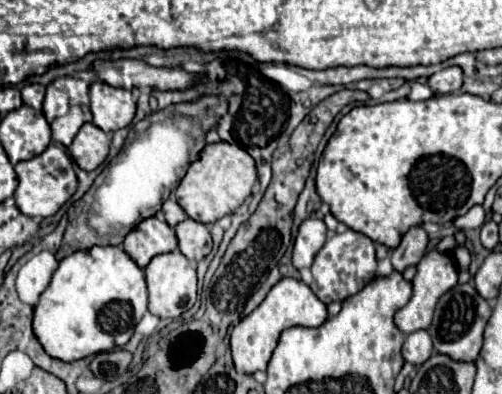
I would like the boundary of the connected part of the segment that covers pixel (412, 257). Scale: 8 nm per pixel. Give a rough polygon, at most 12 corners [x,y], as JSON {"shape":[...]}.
{"shape":[[411,227],[391,251],[393,269],[417,265],[429,243],[421,227]]}

